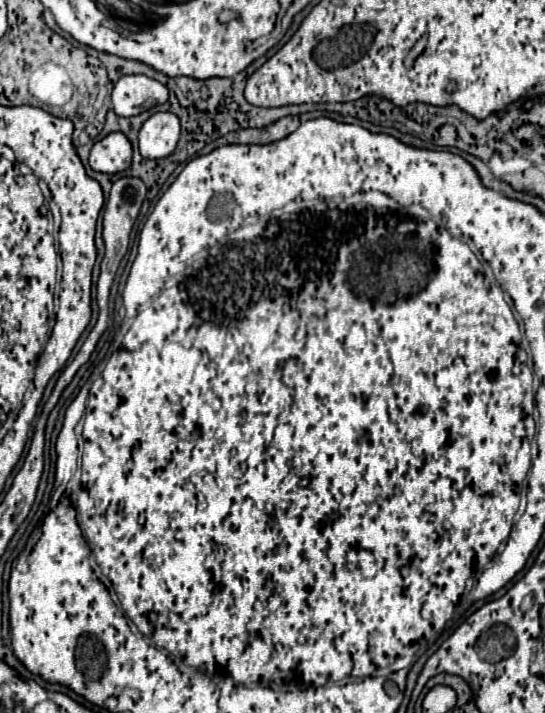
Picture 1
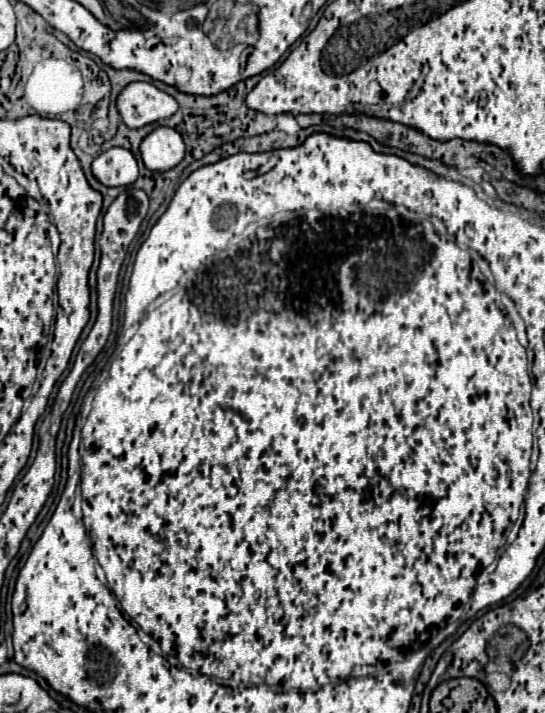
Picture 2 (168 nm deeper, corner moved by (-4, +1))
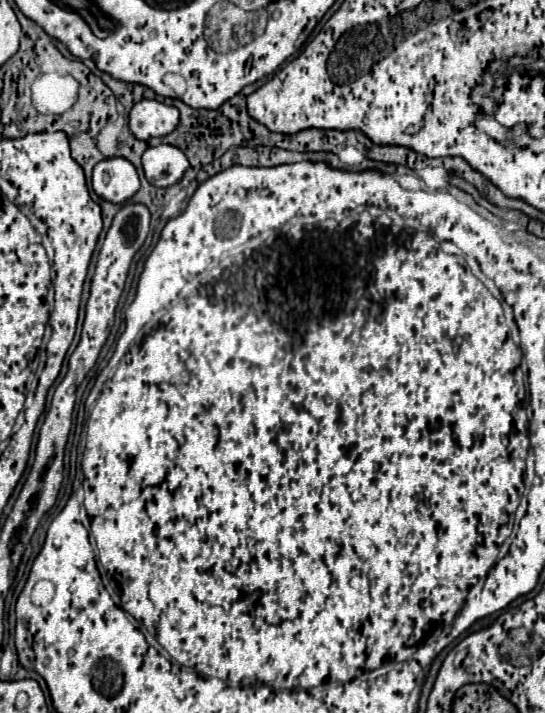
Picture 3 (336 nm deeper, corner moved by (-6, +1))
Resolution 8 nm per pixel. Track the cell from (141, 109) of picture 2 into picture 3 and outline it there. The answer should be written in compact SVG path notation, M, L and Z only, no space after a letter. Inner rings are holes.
M140 100L130 110L128 126L136 138L148 140L170 134L178 126L178 120L180 112L176 106L166 106L158 100Z

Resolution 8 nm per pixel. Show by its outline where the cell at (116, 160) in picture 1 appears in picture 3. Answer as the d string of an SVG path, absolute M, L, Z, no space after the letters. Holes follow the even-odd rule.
M114 156L98 162L92 172L92 188L98 196L122 204L140 188L140 178L132 162Z

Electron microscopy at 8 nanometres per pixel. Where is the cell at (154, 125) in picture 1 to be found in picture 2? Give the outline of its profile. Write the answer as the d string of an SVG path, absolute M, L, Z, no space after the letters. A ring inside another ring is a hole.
M156 128L140 144L140 156L150 172L168 172L184 158L182 136L172 128Z

